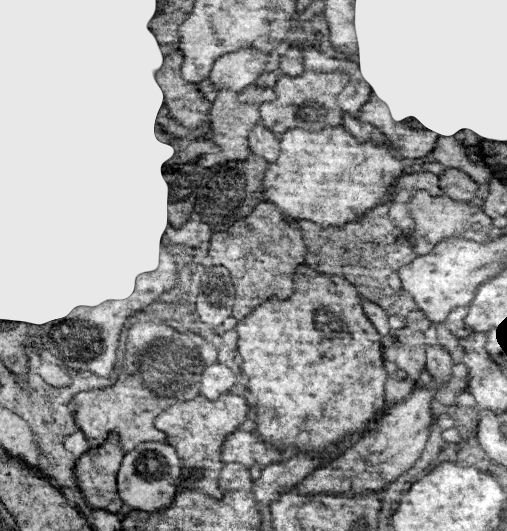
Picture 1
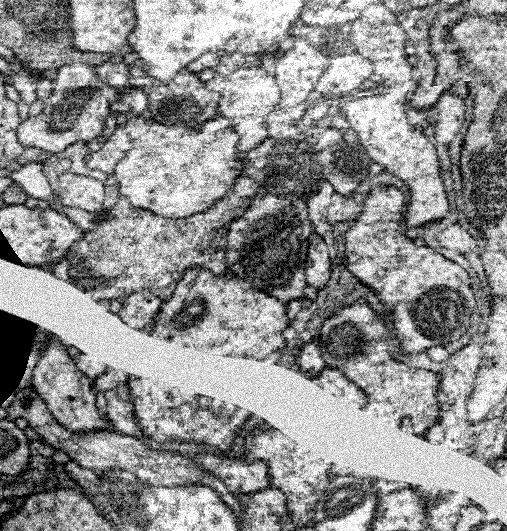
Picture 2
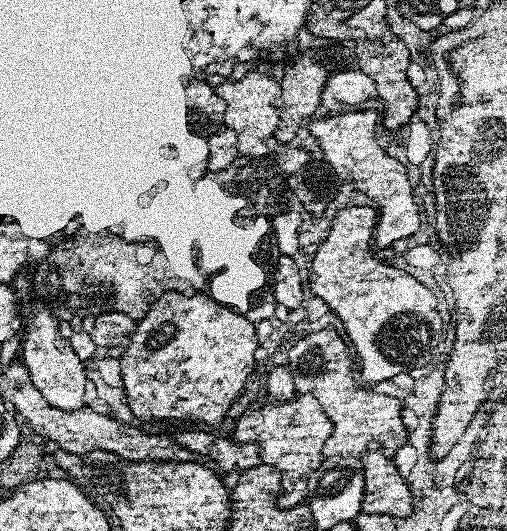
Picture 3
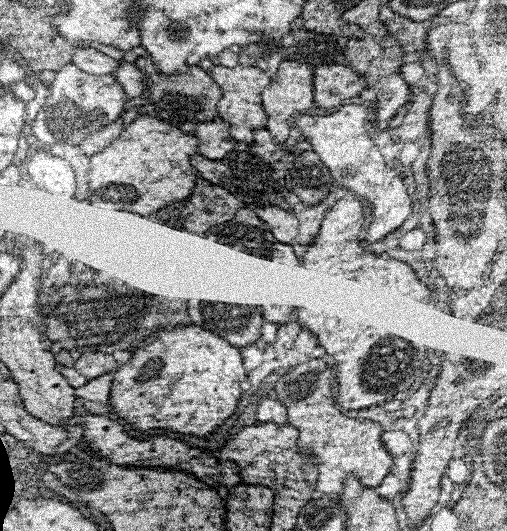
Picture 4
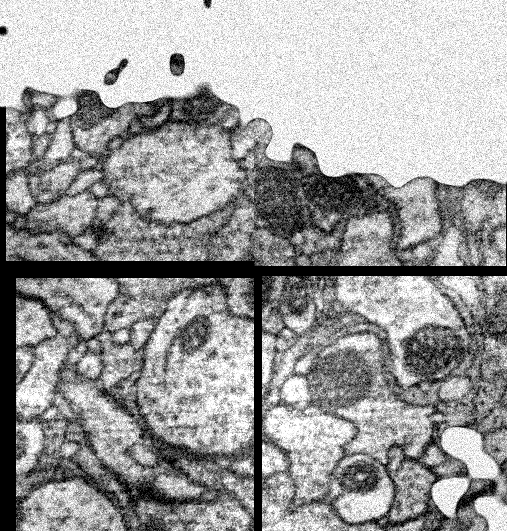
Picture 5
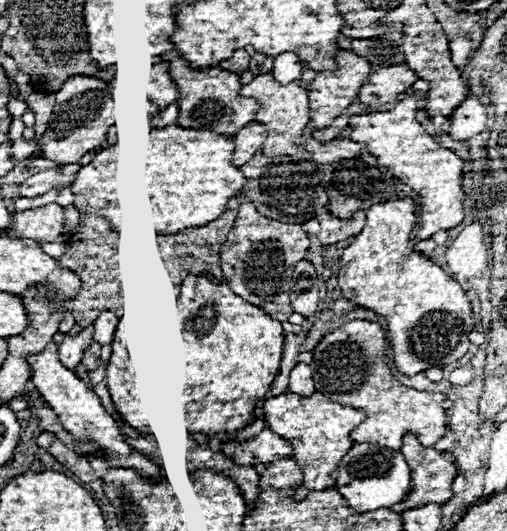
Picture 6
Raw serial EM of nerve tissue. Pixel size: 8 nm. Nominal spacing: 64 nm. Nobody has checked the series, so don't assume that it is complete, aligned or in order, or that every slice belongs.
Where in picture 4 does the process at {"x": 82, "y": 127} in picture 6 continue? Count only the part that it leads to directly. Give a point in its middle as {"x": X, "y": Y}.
{"x": 80, "y": 105}

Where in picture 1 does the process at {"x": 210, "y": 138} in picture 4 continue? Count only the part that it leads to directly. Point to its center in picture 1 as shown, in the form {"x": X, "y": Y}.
{"x": 261, "y": 142}

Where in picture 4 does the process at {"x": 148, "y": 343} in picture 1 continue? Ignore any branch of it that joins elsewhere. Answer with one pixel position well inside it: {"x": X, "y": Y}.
{"x": 342, "y": 446}

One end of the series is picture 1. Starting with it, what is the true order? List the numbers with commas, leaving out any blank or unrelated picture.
1, 5, 6, 2, 3, 4

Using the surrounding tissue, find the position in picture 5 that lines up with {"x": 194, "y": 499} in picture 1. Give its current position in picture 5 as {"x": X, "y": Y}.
{"x": 320, "y": 509}

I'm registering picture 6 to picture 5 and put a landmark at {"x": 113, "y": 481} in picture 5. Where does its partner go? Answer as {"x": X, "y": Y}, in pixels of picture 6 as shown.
{"x": 91, "y": 470}

